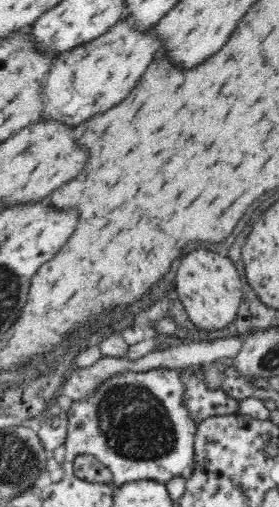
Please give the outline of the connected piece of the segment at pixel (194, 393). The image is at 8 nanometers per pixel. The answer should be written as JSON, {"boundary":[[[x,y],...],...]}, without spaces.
{"boundary":[[[194,365],[178,370],[183,384],[183,404],[196,425],[208,417],[238,414],[240,409],[240,400],[228,396],[222,388],[208,388],[204,383],[206,368]]]}

